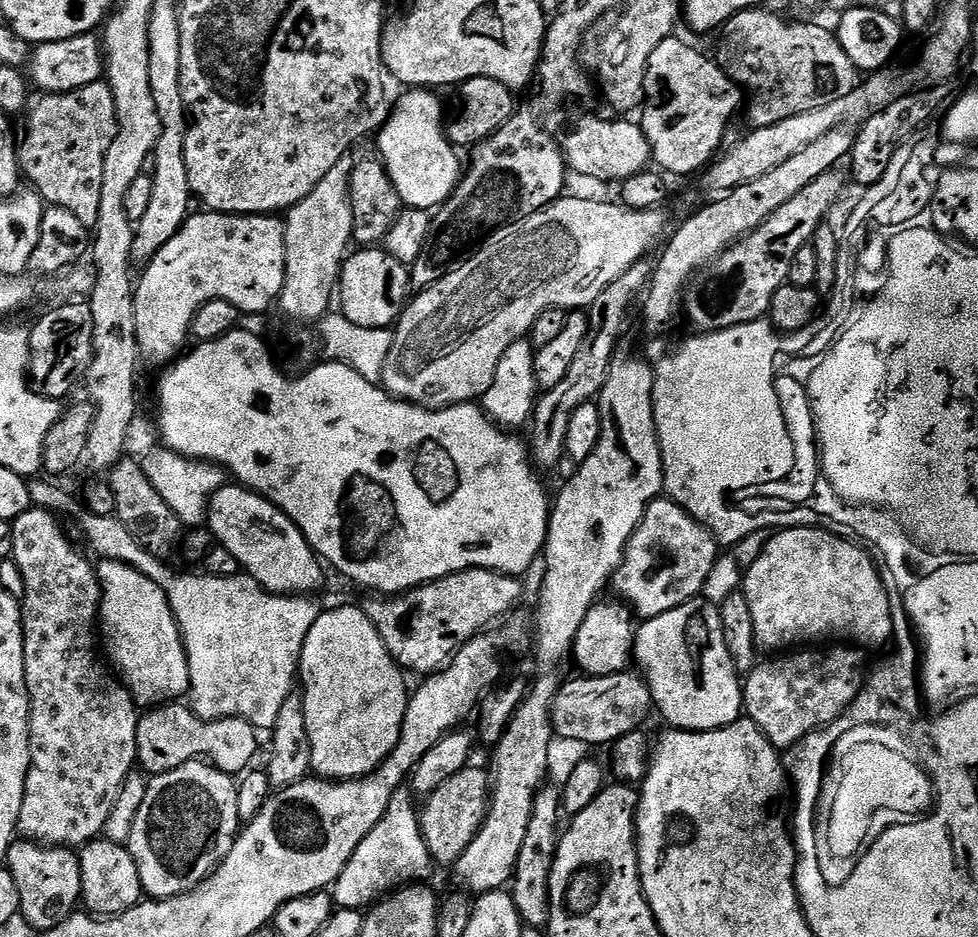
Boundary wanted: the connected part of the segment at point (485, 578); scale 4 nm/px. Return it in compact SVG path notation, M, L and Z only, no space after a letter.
M467 568L395 596L369 595L362 607L401 669L421 672L421 677L427 678L445 667L463 644L487 633L495 620L505 619L503 616L524 596L520 583L505 572Z

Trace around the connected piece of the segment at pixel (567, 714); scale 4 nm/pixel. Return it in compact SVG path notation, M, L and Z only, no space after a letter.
M625 670L606 674L605 676L577 675L577 680L565 679L560 685L558 694L552 703L552 731L564 740L577 740L580 744L605 744L611 746L618 738L637 731L640 724L653 711L652 695L648 689L648 682L636 670Z

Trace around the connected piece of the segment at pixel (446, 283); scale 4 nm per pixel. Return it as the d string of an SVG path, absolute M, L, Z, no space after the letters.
M571 194L561 196L541 212L536 212L520 224L512 225L506 232L498 233L490 243L482 246L482 250L478 250L469 260L447 272L434 286L423 289L419 294L413 295L409 299L392 332L390 354L386 354L386 366L380 375L380 384L388 395L395 396L398 400L404 400L407 404L416 404L419 408L448 408L452 404L479 401L486 394L486 390L490 390L490 382L494 382L494 370L498 370L498 362L502 362L502 354L506 354L506 350L510 350L510 346L515 340L523 340L531 333L534 322L543 312L551 308L565 310L591 308L598 298L598 294L602 294L602 290L606 290L606 286L610 286L610 282L614 282L622 274L626 274L626 270L630 270L630 266L645 259L649 255L647 252L656 243L659 245L665 239L666 233L669 231L667 228L668 216L660 208L634 210L624 207L619 202L607 204L604 200L583 200L582 197L571 196Z

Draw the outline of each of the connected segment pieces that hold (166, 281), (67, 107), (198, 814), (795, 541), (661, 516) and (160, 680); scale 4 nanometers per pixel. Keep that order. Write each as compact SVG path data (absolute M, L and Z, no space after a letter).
M200 210L200 213L189 215L184 221L184 225L178 230L178 234L174 234L174 238L170 238L170 242L166 242L166 246L162 246L162 250L158 250L158 254L154 254L154 258L149 264L143 265L141 274L138 276L138 283L134 288L134 318L136 319L136 333L138 334L138 346L140 347L140 359L145 365L160 364L159 366L168 366L173 363L185 351L184 343L189 343L190 333L192 331L192 319L194 314L198 314L198 310L202 306L206 306L206 302L211 300L225 300L240 309L244 314L260 314L256 312L264 312L268 307L275 305L280 298L280 291L284 285L284 271L286 270L286 246L284 245L284 220L277 218L275 215L266 216L234 216L227 212L210 212Z
M97 82L73 92L49 92L37 96L26 109L28 121L24 124L24 132L22 128L22 143L18 148L23 179L44 199L45 205L70 210L82 226L95 229L98 202L102 202L102 166L106 162L106 150L110 150L110 142L116 137L116 107L112 91L106 82Z
M203 759L191 760L148 780L146 798L142 798L142 810L138 810L138 818L134 818L126 847L138 866L140 887L151 899L168 900L196 888L215 872L226 854L230 854L242 827L237 787L237 781L229 773L218 770Z
M786 528L769 536L772 537L768 545L757 554L756 561L749 568L747 565L742 576L742 590L746 594L746 602L750 602L756 643L761 649L792 650L807 645L804 644L807 640L820 640L816 642L847 642L869 650L882 647L891 638L889 585L877 561L859 543L843 540L843 535L829 532L827 528Z
M657 498L644 511L640 525L624 548L624 557L612 576L610 588L611 591L617 592L613 593L627 604L637 617L653 620L658 614L666 614L666 610L674 610L688 600L697 599L703 593L704 583L706 578L710 578L710 570L714 570L717 555L718 541L708 529L703 528L693 516L689 516L685 508L674 501Z
M106 559L99 563L96 568L96 577L100 580L98 632L107 663L118 673L124 687L131 692L132 701L141 709L151 710L187 697L188 656L168 596L153 580L129 564Z

